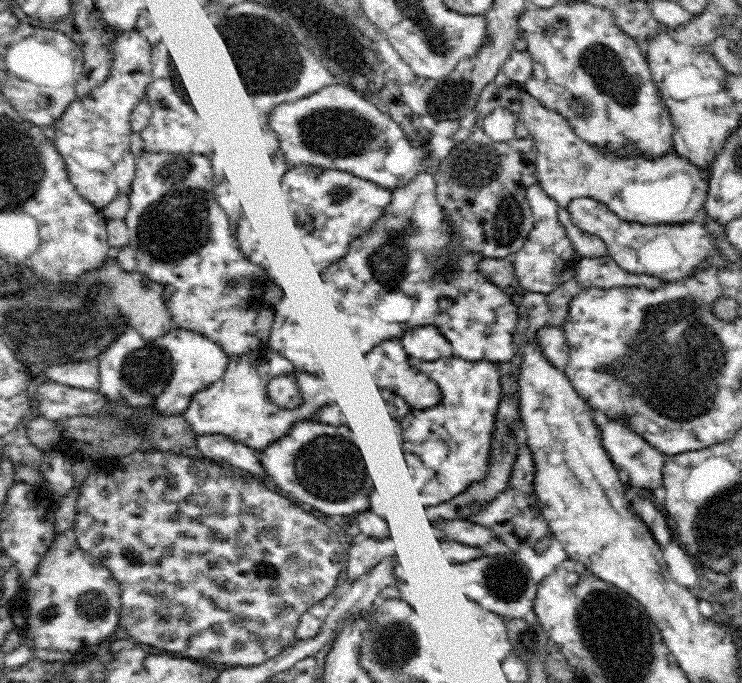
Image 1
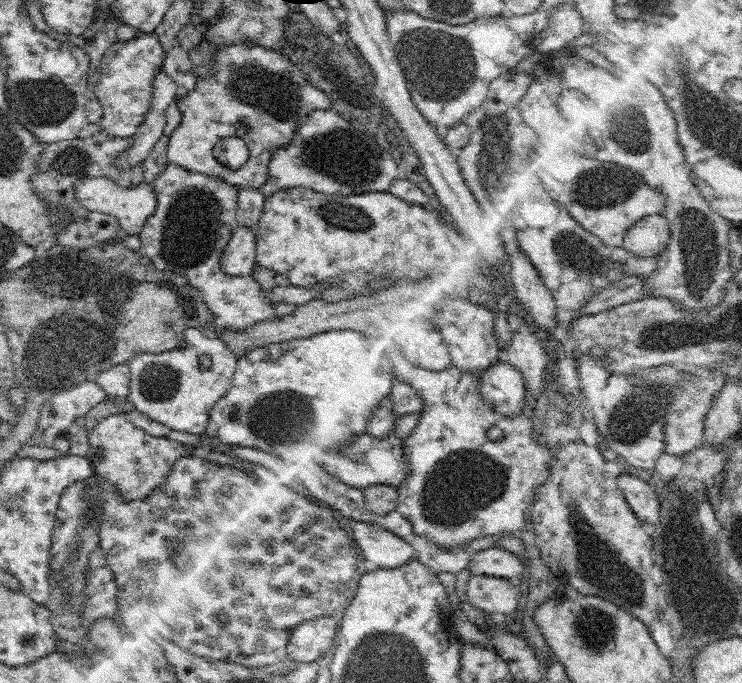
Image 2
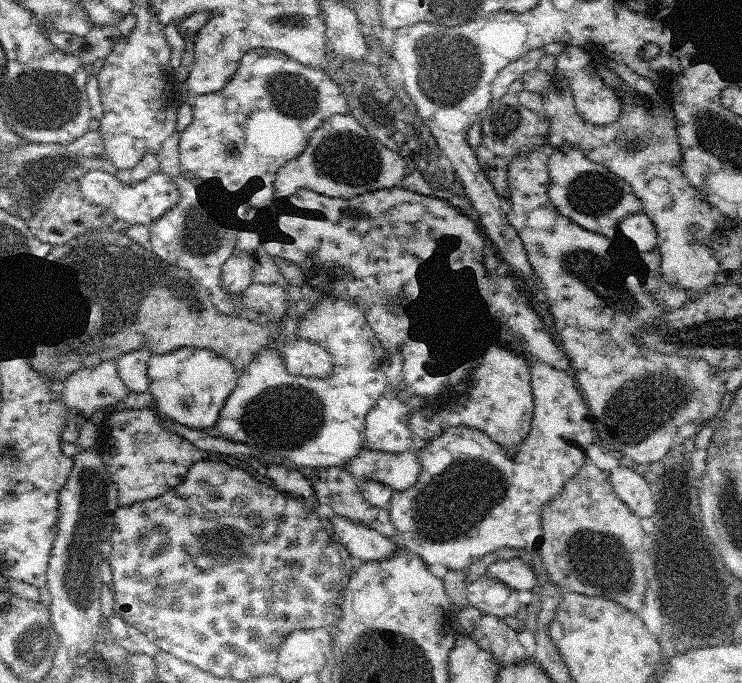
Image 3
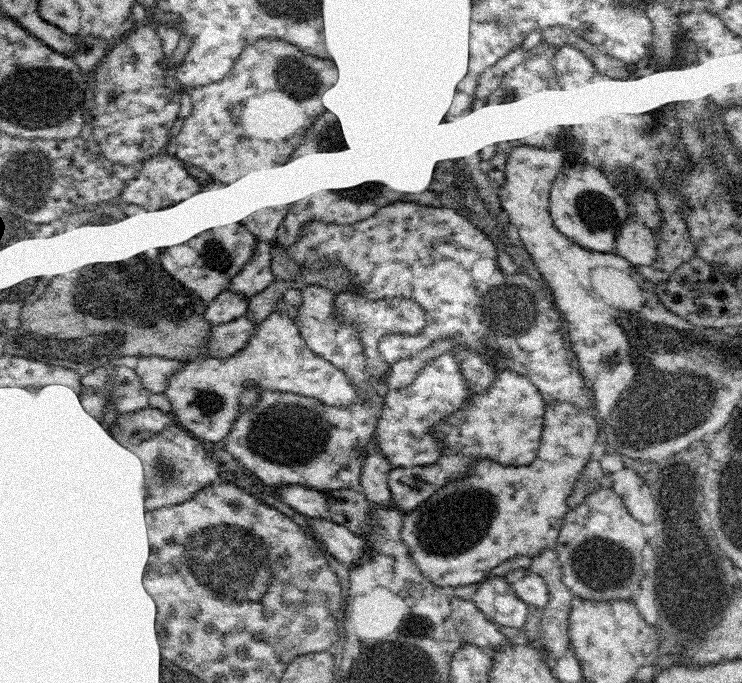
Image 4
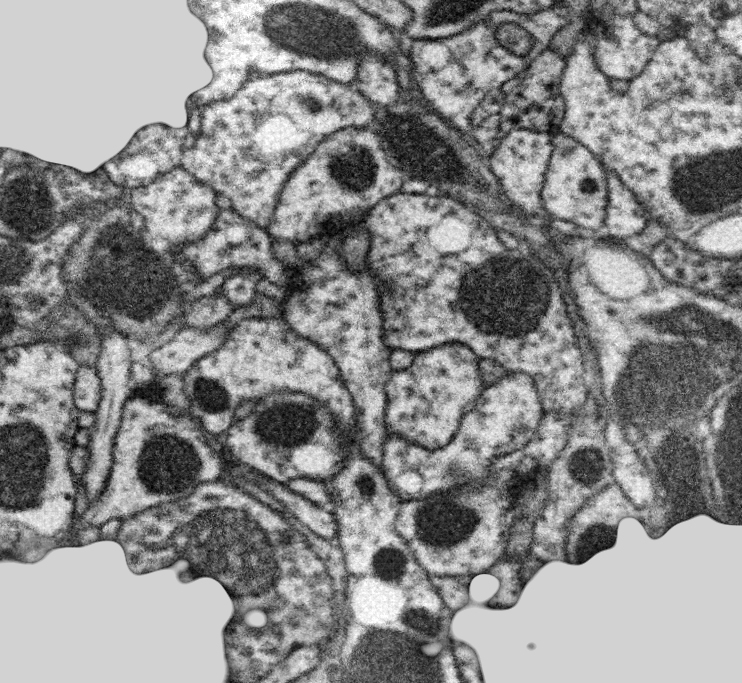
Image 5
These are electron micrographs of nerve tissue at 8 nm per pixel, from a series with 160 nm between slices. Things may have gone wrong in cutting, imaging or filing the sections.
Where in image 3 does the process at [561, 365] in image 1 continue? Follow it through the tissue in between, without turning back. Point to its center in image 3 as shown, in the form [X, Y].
[741, 164]

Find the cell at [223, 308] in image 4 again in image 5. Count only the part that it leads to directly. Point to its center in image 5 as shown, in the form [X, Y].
[204, 313]

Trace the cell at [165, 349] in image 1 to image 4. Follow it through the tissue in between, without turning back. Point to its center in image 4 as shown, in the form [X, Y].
[206, 394]

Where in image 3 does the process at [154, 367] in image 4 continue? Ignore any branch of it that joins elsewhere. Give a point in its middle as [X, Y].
[133, 368]

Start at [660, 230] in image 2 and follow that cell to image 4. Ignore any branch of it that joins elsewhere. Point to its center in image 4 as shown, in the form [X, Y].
[636, 243]

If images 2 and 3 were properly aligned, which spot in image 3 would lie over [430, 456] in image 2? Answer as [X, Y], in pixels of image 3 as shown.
[426, 460]

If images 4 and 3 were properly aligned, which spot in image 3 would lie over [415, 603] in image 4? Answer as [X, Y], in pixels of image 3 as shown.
[412, 591]

